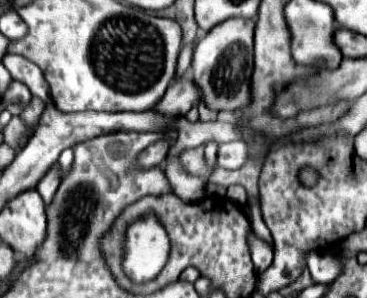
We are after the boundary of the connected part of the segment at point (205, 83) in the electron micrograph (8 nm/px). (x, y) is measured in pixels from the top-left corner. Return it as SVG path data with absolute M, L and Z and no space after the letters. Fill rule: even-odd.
M229 19L201 35L195 43L191 73L203 103L213 111L237 111L251 103L253 19Z

